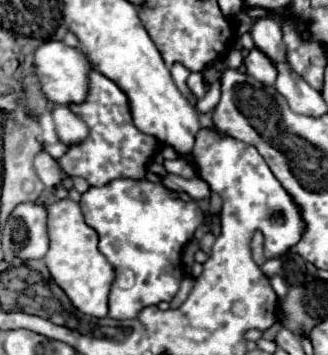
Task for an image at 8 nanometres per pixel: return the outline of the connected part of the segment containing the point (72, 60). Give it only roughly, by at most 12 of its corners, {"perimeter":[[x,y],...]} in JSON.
{"perimeter":[[48,41],[34,71],[48,101],[82,103],[90,63],[78,49]]}

